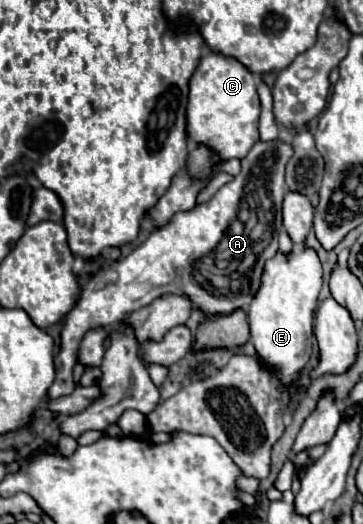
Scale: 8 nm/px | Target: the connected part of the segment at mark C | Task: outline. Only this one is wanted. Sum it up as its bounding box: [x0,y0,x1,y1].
[188,50,260,158]

